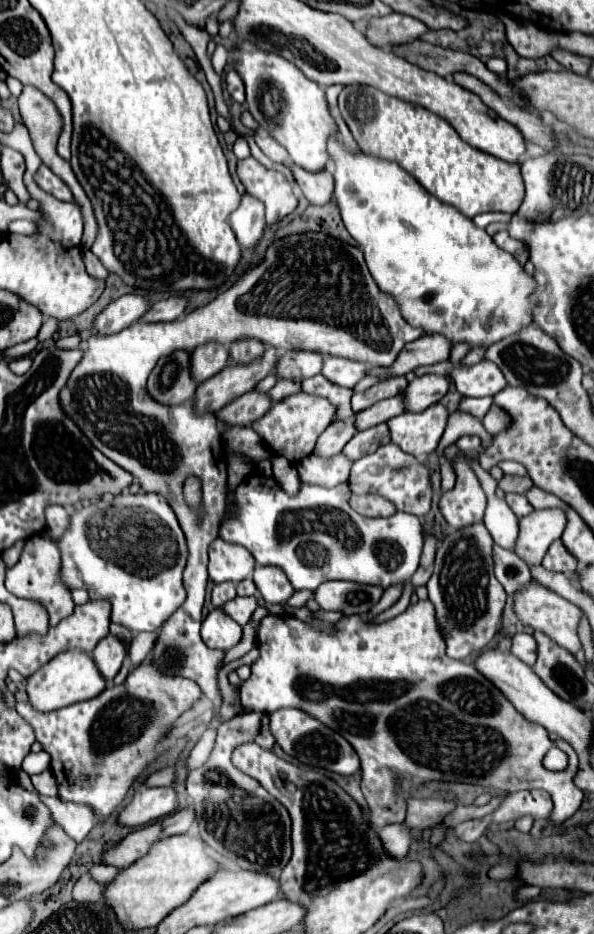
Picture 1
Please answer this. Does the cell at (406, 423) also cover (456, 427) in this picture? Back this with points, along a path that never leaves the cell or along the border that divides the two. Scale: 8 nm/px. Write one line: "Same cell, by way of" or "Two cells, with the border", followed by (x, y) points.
Two cells, with the border (436, 451), (439, 442), (441, 441), (443, 432), (447, 427), (447, 420), (449, 419), (450, 414)

